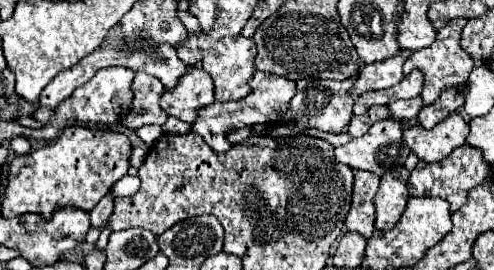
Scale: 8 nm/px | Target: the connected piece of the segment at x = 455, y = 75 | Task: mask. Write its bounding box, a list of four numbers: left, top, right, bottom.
[403,17,475,105]

